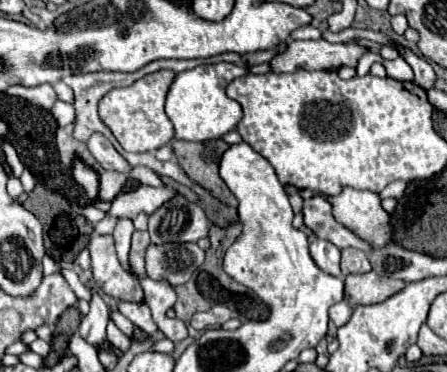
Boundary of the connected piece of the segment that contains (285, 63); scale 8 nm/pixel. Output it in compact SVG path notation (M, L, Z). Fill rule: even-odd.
M289 41L283 55L271 61L275 73L291 73L297 69L339 69L343 65L357 67L359 59L369 49L359 43L329 43L317 41Z

